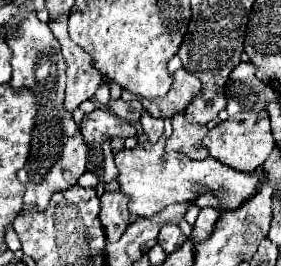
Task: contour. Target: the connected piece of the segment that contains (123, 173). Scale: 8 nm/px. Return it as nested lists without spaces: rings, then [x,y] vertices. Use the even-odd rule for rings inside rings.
[[[165,136],[158,139],[158,143],[138,143],[134,149],[120,149],[114,153],[114,161],[118,167],[116,181],[120,183],[120,191],[130,197],[130,213],[132,217],[148,217],[158,211],[162,211],[166,205],[182,203],[182,201],[194,201],[198,195],[202,195],[206,189],[218,191],[222,185],[226,189],[224,195],[218,195],[220,203],[216,209],[234,209],[242,199],[248,199],[258,189],[258,177],[250,173],[236,171],[224,163],[214,161],[212,157],[206,157],[204,161],[192,161],[180,153],[166,153]]]

